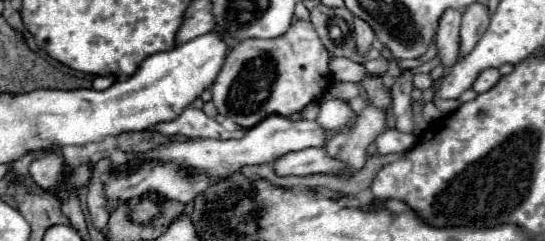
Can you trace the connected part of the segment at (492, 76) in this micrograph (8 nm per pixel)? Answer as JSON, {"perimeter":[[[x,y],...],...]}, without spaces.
{"perimeter":[[[489,68],[489,70],[485,70],[485,72],[479,74],[479,78],[477,78],[475,84],[473,84],[473,90],[475,90],[475,92],[487,92],[489,88],[493,88],[493,86],[499,82],[499,78],[501,78],[499,70]]]}

